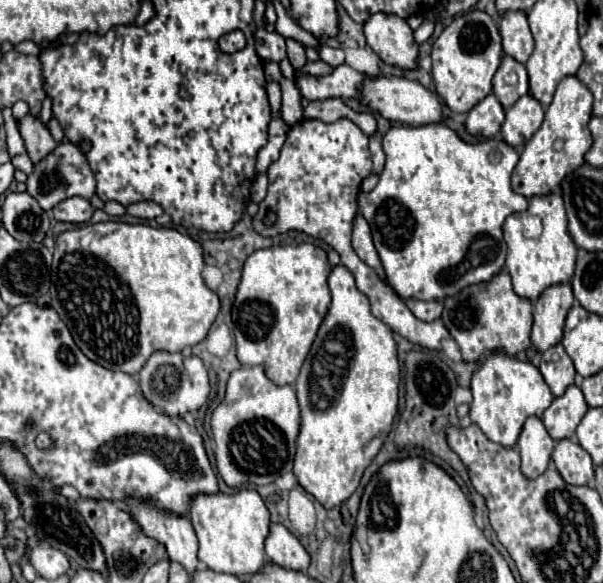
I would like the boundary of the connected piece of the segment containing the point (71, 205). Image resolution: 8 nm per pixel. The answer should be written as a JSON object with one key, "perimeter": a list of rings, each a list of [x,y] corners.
{"perimeter":[[[73,196],[67,198],[63,202],[59,202],[53,208],[53,218],[59,222],[71,222],[71,224],[83,224],[89,222],[93,216],[93,206],[89,204],[89,200]]]}

